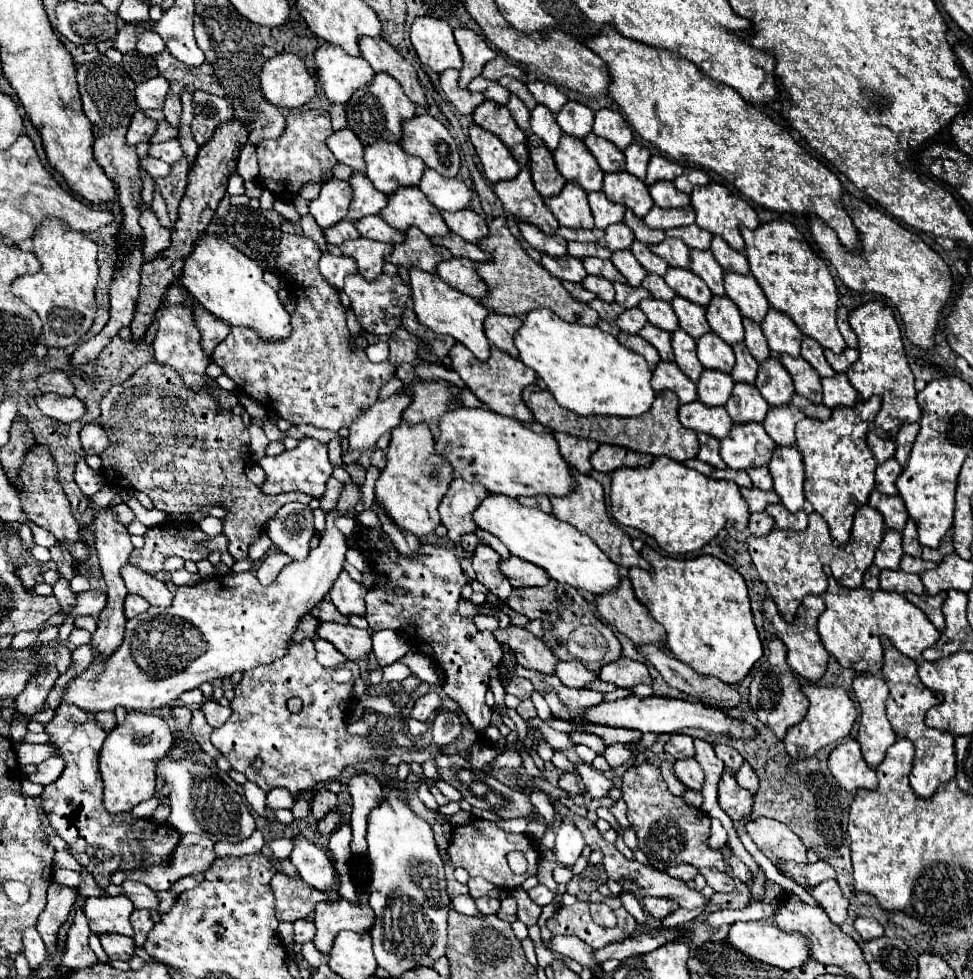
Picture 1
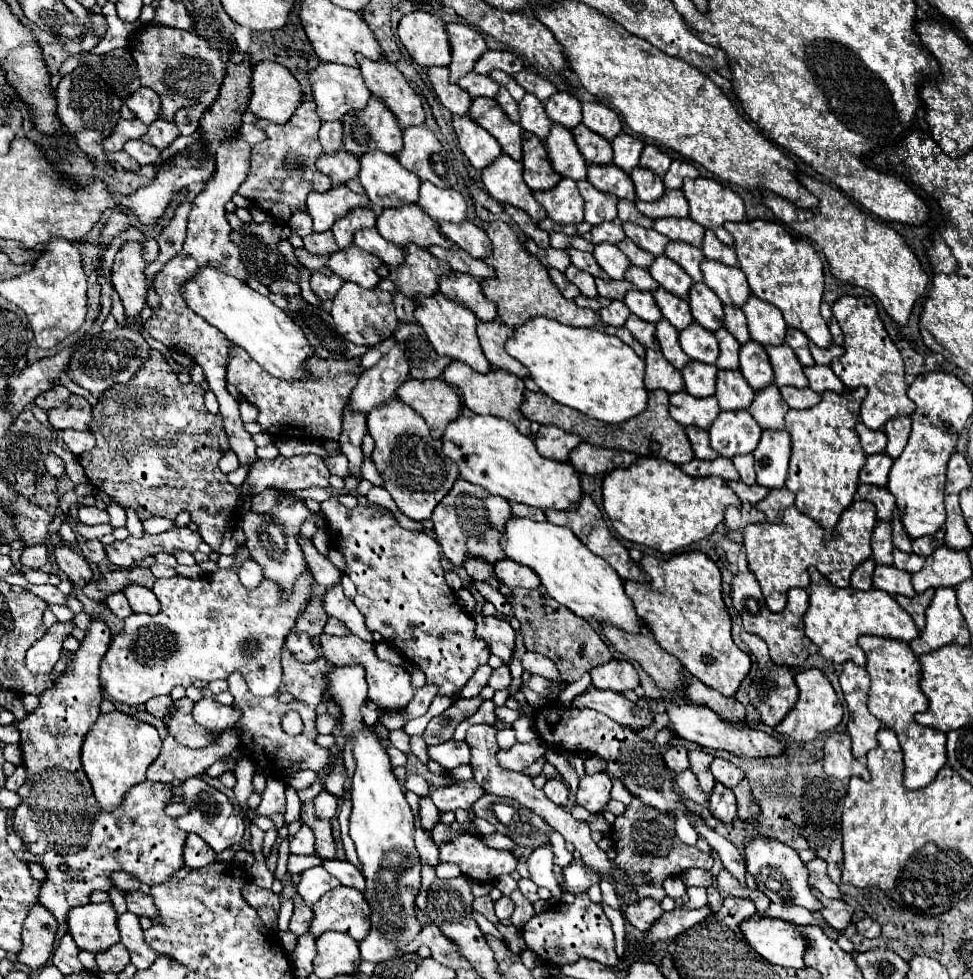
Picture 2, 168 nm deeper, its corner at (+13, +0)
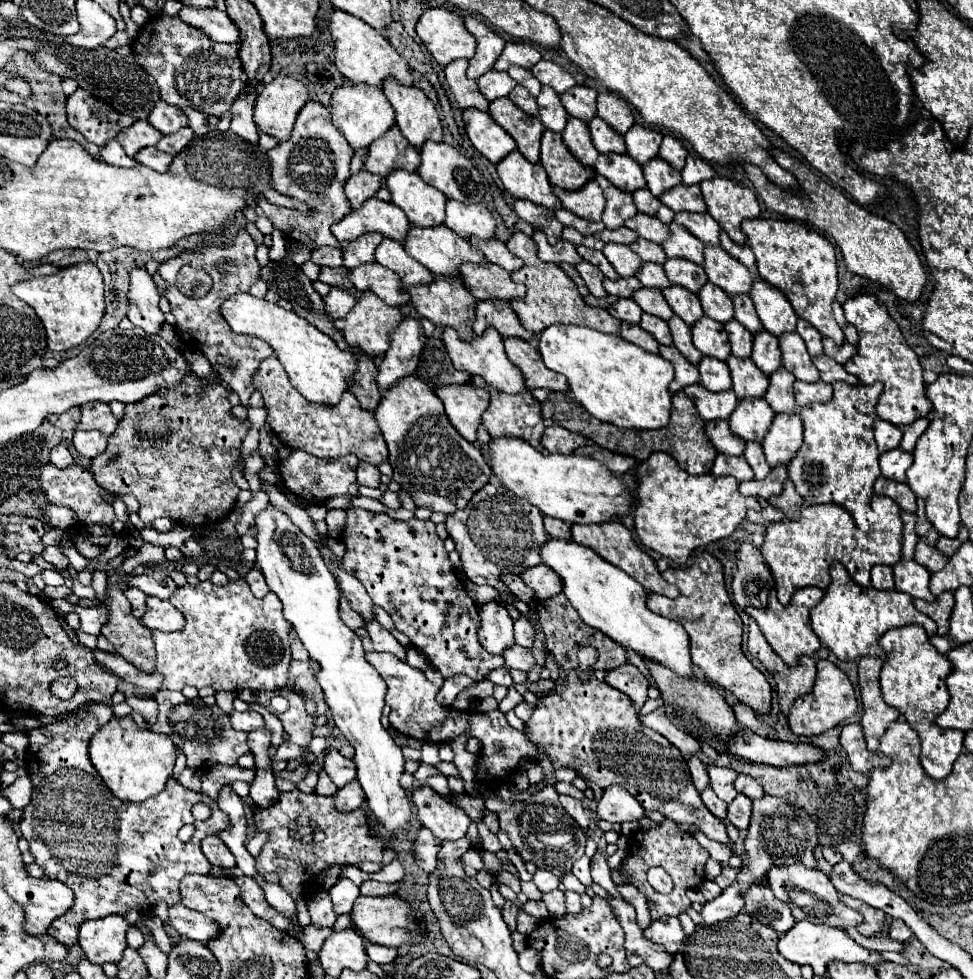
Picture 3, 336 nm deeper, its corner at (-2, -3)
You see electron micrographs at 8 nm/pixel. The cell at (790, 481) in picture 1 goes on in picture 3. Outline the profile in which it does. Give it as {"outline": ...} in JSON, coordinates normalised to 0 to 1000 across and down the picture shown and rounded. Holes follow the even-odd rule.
{"outline":[[[820,423],[795,425],[793,437],[785,447],[785,464],[789,474],[795,478],[800,474],[810,474],[824,454],[824,429]]]}

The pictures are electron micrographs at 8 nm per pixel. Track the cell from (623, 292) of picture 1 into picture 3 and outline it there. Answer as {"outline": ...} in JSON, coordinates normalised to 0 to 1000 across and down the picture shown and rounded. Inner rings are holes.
{"outline":[[[647,282],[647,284],[635,284],[635,286],[621,286],[621,296],[625,298],[625,300],[629,300],[629,302],[635,302],[635,304],[647,304],[652,298],[654,298],[654,294],[658,294],[660,290],[658,290],[658,286],[654,286],[652,282]]]}

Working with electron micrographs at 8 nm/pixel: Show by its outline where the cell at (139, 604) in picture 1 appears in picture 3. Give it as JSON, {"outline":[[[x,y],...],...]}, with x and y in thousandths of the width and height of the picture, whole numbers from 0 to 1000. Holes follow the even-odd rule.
{"outline":[[[129,601],[127,603],[127,609],[136,617],[136,629],[144,633],[148,629],[148,625],[150,625],[150,611],[152,609],[148,605],[144,605],[142,601]]]}

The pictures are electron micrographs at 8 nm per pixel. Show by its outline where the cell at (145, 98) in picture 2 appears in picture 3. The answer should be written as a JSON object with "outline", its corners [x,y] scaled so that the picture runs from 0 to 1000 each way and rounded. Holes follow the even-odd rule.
{"outline":[[[164,102],[164,104],[156,110],[156,114],[154,114],[154,118],[152,118],[152,125],[154,125],[160,133],[164,133],[166,137],[177,137],[177,135],[185,133],[187,129],[193,129],[193,121],[189,118],[189,114],[187,114],[185,110],[181,110],[181,108],[171,106],[169,102]]]}

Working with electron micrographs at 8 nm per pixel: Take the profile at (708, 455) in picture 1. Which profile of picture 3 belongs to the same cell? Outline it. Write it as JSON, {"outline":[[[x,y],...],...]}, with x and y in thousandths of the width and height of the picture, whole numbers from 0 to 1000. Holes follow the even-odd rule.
{"outline":[[[748,429],[726,431],[726,441],[728,441],[728,447],[732,449],[734,458],[740,464],[750,464],[750,466],[763,466],[765,464],[767,451],[761,449],[758,445],[752,445],[752,441],[748,437]]]}

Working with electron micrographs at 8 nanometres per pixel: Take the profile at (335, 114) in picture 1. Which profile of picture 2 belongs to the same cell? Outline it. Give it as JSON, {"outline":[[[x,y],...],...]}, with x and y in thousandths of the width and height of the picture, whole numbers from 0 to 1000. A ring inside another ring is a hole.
{"outline":[[[338,124],[338,126],[330,128],[328,144],[330,144],[334,156],[342,156],[342,154],[348,154],[353,150],[350,136],[353,136],[353,130],[348,124]]]}

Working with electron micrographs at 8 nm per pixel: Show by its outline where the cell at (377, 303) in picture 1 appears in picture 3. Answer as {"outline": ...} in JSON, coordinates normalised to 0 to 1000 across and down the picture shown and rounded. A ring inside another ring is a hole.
{"outline":[[[374,298],[362,319],[358,319],[351,341],[360,355],[372,358],[380,364],[393,364],[399,358],[401,339],[411,331],[411,327],[411,315],[403,315],[386,300]]]}

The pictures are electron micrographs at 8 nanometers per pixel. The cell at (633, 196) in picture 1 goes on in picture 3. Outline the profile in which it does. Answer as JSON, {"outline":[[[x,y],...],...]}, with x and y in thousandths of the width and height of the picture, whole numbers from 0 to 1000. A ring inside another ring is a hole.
{"outline":[[[631,155],[617,157],[610,172],[615,178],[625,182],[633,192],[637,192],[641,196],[652,196],[652,194],[664,190],[660,170],[654,168],[654,163],[650,163],[645,157],[641,157],[641,159],[633,159]]]}

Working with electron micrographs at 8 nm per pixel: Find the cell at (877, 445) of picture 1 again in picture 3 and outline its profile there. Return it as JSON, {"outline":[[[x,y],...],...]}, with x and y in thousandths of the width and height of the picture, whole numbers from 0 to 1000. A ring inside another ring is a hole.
{"outline":[[[900,429],[898,433],[898,445],[900,445],[900,451],[902,451],[902,458],[904,462],[913,462],[921,456],[925,456],[925,449],[927,449],[927,439],[915,431],[909,431],[909,429]]]}

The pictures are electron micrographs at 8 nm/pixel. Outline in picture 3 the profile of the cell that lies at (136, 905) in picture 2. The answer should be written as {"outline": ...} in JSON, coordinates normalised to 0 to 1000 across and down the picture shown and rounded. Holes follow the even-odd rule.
{"outline":[[[187,923],[175,927],[173,944],[177,948],[181,948],[185,956],[193,956],[193,958],[206,960],[206,962],[220,960],[226,954],[226,946],[220,940],[214,940],[206,932],[189,927]]]}

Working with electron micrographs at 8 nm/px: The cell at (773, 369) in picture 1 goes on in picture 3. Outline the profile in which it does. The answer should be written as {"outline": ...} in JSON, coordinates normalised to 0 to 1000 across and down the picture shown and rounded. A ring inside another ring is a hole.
{"outline":[[[779,339],[775,341],[775,355],[773,355],[773,368],[777,370],[777,374],[791,384],[793,380],[798,380],[804,374],[804,364],[802,364],[802,355],[800,355],[800,345],[793,343],[791,339]]]}

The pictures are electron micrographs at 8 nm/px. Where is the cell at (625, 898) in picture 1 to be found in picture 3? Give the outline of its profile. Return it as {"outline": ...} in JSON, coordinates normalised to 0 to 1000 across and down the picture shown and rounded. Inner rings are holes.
{"outline":[[[613,868],[613,872],[608,874],[608,899],[610,899],[613,903],[617,903],[619,907],[623,907],[629,915],[639,917],[639,915],[635,913],[635,909],[633,909],[633,903],[631,903],[629,897],[627,897],[627,887],[625,887],[623,876],[621,876],[621,872],[619,872],[617,868]]]}

